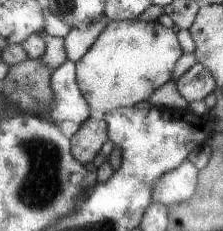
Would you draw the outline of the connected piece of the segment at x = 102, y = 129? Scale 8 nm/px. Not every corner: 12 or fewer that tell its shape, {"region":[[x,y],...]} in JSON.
{"region":[[92,114],[69,138],[83,166],[107,139],[106,123]]}

